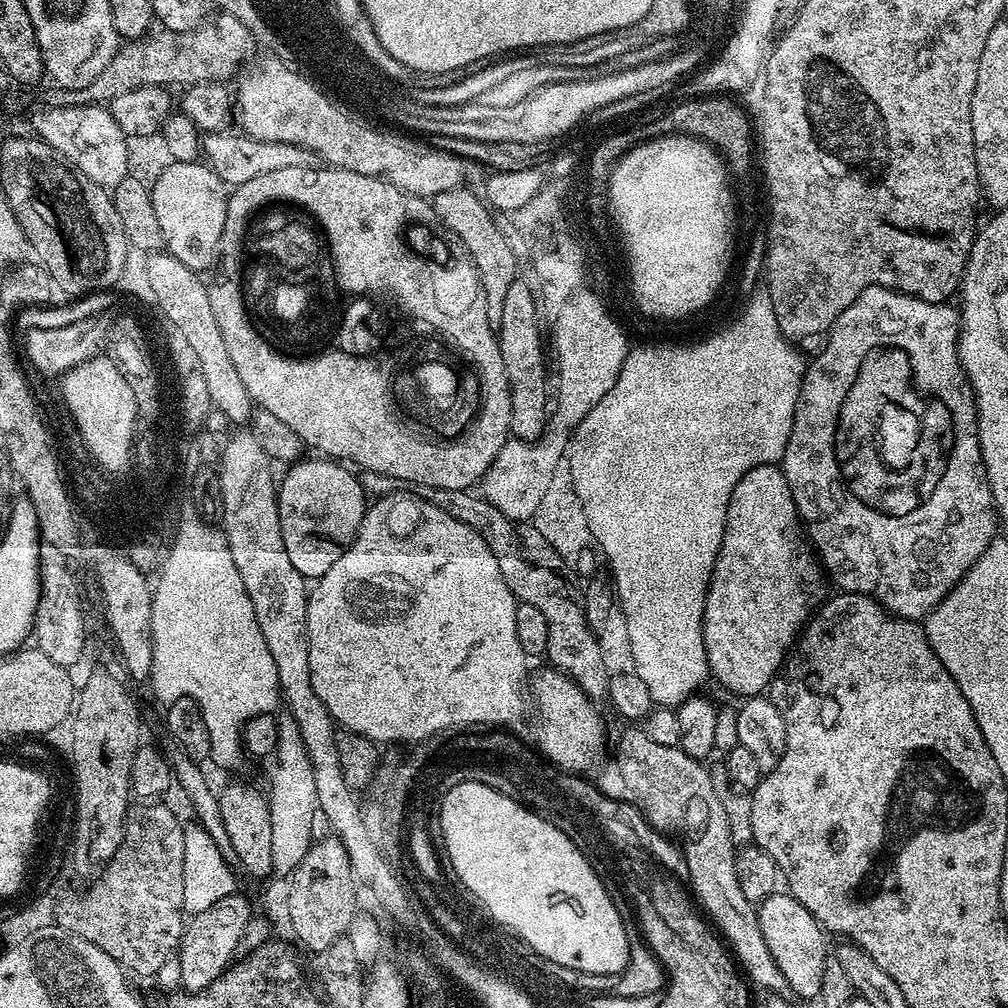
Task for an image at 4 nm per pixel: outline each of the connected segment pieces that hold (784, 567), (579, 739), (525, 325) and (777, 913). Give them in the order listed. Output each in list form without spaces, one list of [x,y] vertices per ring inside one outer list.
[[[759,464],[742,474],[738,486],[734,486],[734,494],[730,494],[722,546],[704,596],[702,638],[711,679],[739,698],[761,695],[797,643],[810,613],[825,599],[824,584],[821,565],[806,539],[783,471],[775,464]]]
[[[551,666],[545,669],[537,676],[535,673],[530,680],[530,696],[536,699],[536,744],[540,747],[539,755],[561,773],[588,774],[586,772],[594,771],[596,763],[604,756],[604,720],[596,709],[599,707],[589,700],[588,695],[570,677]]]
[[[518,278],[514,282],[510,282],[510,291],[506,294],[504,305],[502,306],[502,330],[498,333],[500,341],[500,349],[502,350],[502,362],[506,366],[506,378],[510,386],[510,426],[512,427],[511,435],[518,440],[535,442],[541,435],[543,435],[546,428],[548,428],[548,419],[550,415],[550,400],[548,404],[548,372],[550,376],[550,368],[544,365],[544,344],[540,341],[540,316],[536,313],[536,296],[532,293],[533,285],[527,279]]]
[[[780,890],[773,892],[771,896],[760,901],[758,915],[758,927],[761,930],[762,938],[765,939],[766,946],[778,966],[778,970],[782,972],[782,978],[786,978],[789,993],[793,997],[796,995],[801,996],[804,1000],[815,1001],[820,994],[822,970],[826,963],[826,957],[824,957],[825,929],[821,928],[820,923],[793,896],[787,895]]]

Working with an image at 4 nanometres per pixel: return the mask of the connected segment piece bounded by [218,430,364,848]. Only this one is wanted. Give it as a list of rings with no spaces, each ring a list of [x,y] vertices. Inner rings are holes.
[[[236,430],[229,435],[229,441],[218,459],[218,471],[221,498],[223,500],[222,531],[233,554],[234,565],[238,568],[242,583],[253,603],[254,614],[257,616],[258,626],[266,640],[270,654],[273,655],[274,665],[277,667],[279,695],[282,697],[286,710],[298,724],[298,731],[309,755],[310,766],[313,767],[314,785],[317,790],[318,812],[321,817],[328,819],[335,835],[348,836],[348,844],[352,848],[360,848],[364,844],[364,832],[360,832],[360,818],[356,815],[356,803],[353,789],[346,786],[346,778],[342,774],[342,766],[338,762],[338,748],[336,746],[337,725],[331,714],[326,710],[322,698],[318,698],[312,689],[310,666],[308,665],[308,598],[309,589],[304,589],[306,577],[294,570],[294,562],[290,562],[290,554],[286,554],[286,542],[282,538],[280,525],[280,502],[278,488],[272,484],[272,472],[266,468],[260,473],[260,462],[265,463],[267,456],[258,442],[258,438],[248,430]]]

